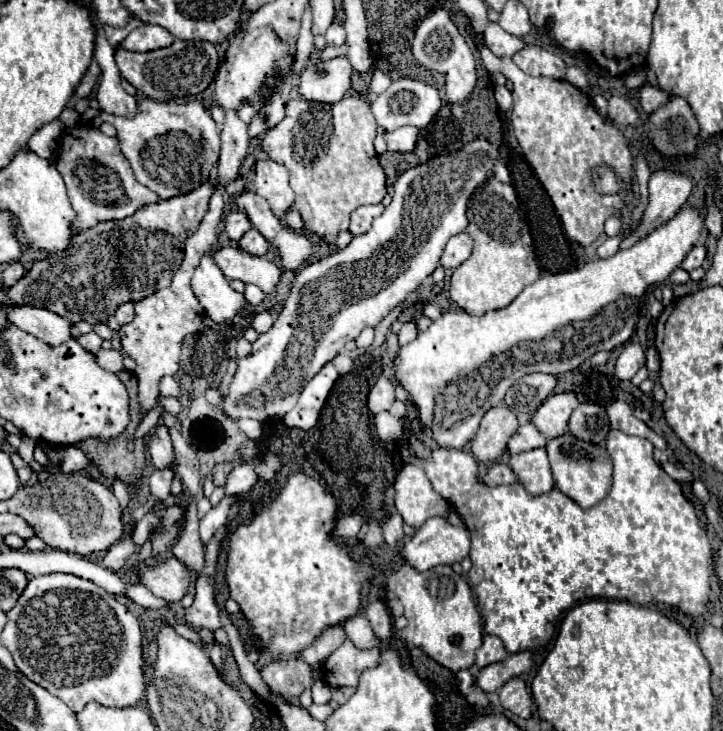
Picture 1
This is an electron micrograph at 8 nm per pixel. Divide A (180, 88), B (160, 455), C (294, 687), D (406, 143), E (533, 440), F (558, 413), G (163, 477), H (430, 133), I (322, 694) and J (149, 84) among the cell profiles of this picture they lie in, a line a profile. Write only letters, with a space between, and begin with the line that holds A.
A J
B
C
D
E
F
G
H
I

